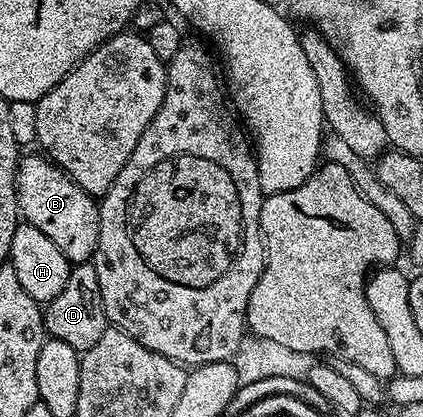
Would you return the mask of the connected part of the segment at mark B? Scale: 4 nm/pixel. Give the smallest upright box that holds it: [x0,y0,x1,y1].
[17,157,101,263]

